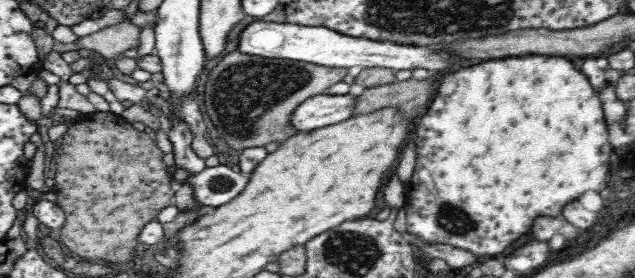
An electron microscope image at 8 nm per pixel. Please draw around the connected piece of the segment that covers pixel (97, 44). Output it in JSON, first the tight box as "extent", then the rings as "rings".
{"extent":[52,20,141,58],"rings":[[[129,20],[110,25],[88,36],[78,38],[74,44],[62,44],[55,42],[52,50],[58,53],[86,49],[96,51],[104,58],[113,58],[118,54],[126,52],[130,48],[139,46],[141,29]]]}

